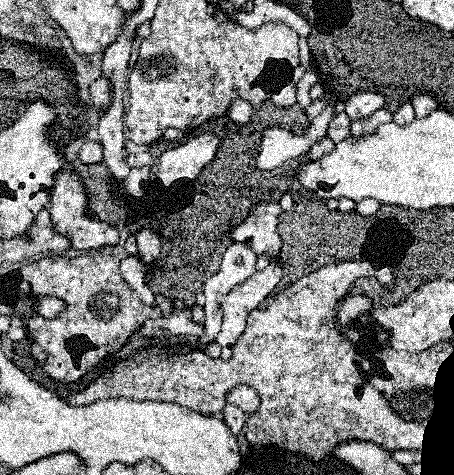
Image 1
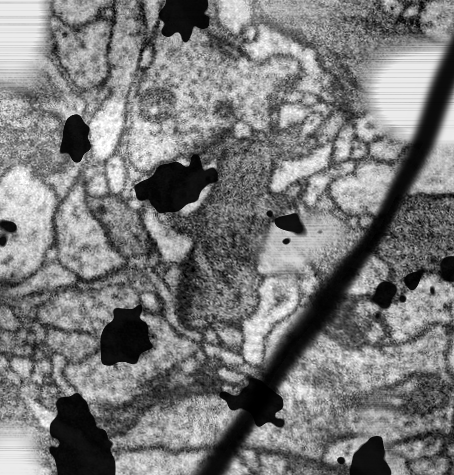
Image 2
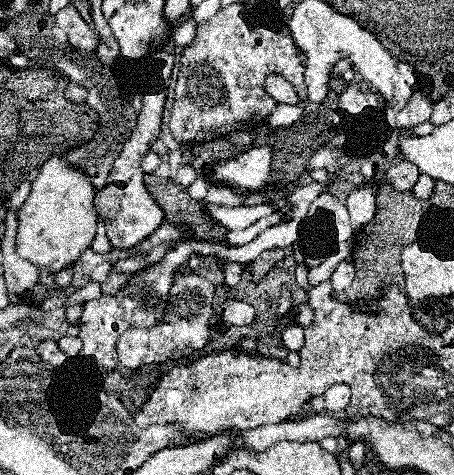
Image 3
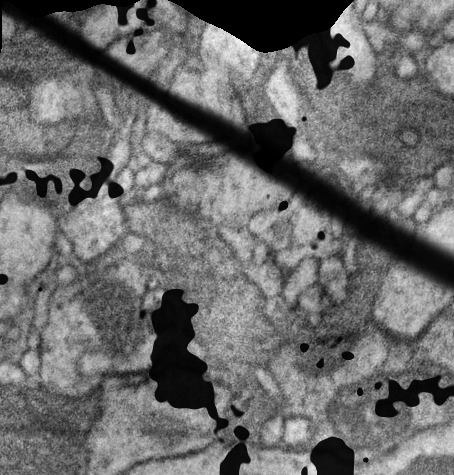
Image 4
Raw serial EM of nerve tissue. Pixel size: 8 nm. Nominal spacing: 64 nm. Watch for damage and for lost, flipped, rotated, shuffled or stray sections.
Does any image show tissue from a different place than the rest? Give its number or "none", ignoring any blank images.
none

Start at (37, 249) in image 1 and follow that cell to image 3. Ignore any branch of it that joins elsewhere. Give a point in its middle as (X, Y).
(102, 244)

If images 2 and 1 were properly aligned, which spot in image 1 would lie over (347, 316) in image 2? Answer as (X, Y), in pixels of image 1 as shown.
(362, 325)

